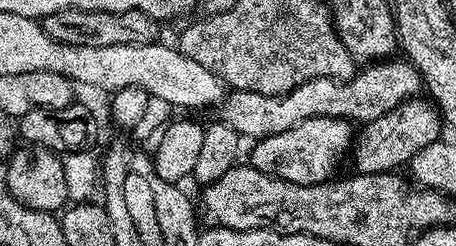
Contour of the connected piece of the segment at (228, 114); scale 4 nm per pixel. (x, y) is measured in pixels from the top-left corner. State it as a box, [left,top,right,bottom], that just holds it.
[223,57,422,141]

